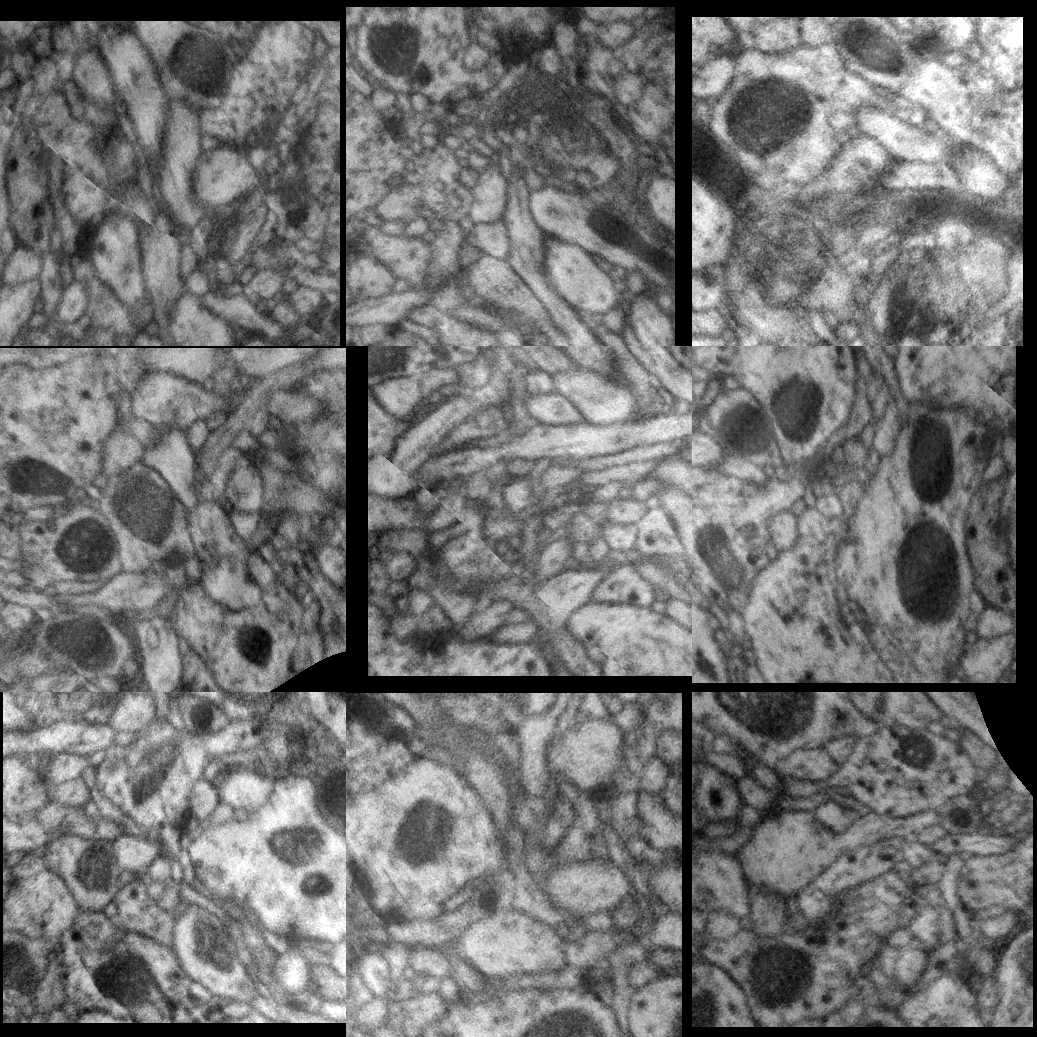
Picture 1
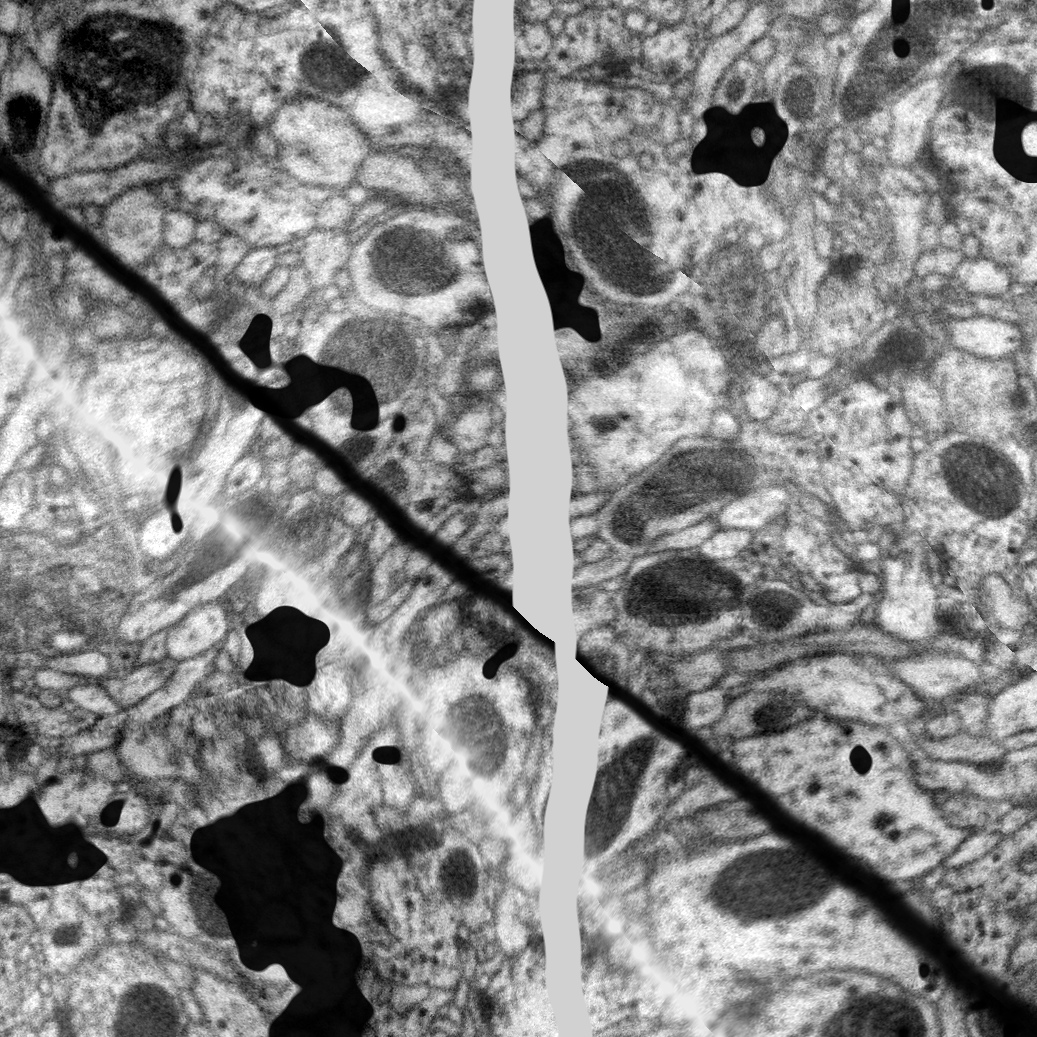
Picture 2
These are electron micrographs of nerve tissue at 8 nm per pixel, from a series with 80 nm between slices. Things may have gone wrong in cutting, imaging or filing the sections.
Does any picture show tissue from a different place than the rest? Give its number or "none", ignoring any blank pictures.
none

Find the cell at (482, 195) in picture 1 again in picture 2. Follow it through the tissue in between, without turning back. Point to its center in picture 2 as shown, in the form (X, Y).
(92, 698)

